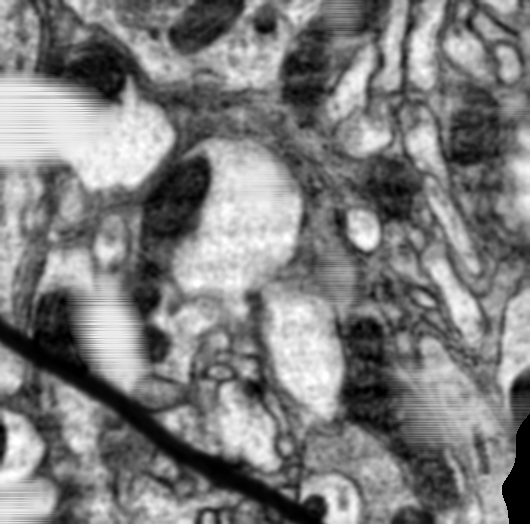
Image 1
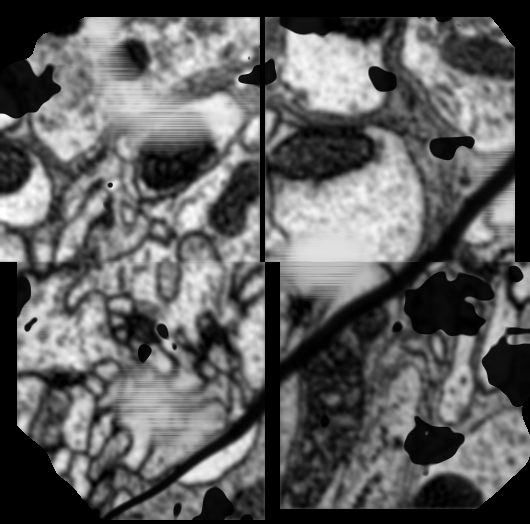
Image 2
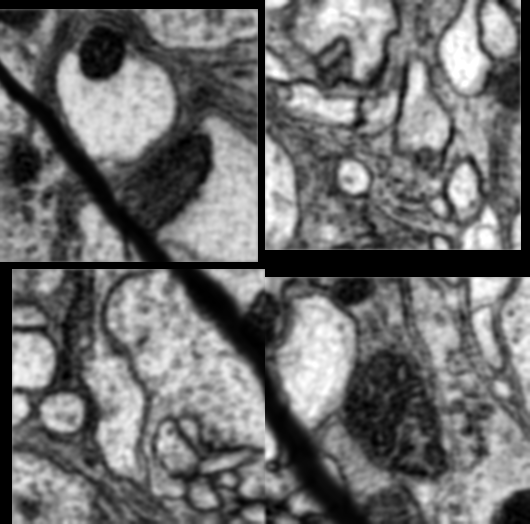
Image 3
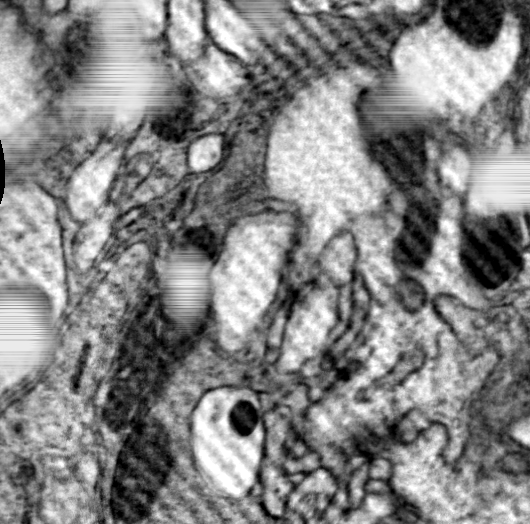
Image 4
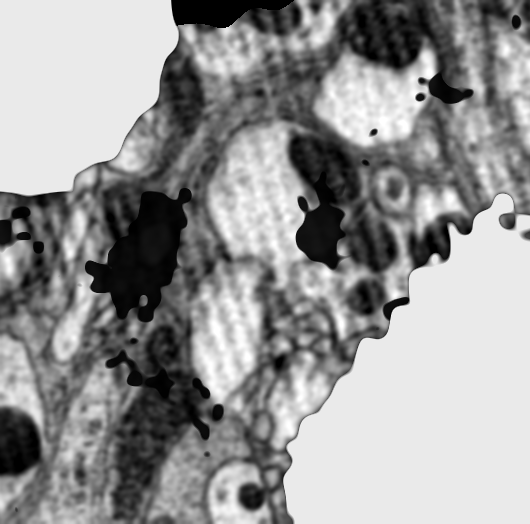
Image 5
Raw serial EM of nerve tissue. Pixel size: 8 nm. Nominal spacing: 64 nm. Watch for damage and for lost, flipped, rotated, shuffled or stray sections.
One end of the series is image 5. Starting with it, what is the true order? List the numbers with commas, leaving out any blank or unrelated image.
5, 1, 2, 4, 3

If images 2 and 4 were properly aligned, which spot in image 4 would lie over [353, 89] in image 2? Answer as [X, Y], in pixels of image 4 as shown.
[420, 62]

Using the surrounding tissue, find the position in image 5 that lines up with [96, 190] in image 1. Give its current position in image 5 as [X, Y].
[400, 143]

